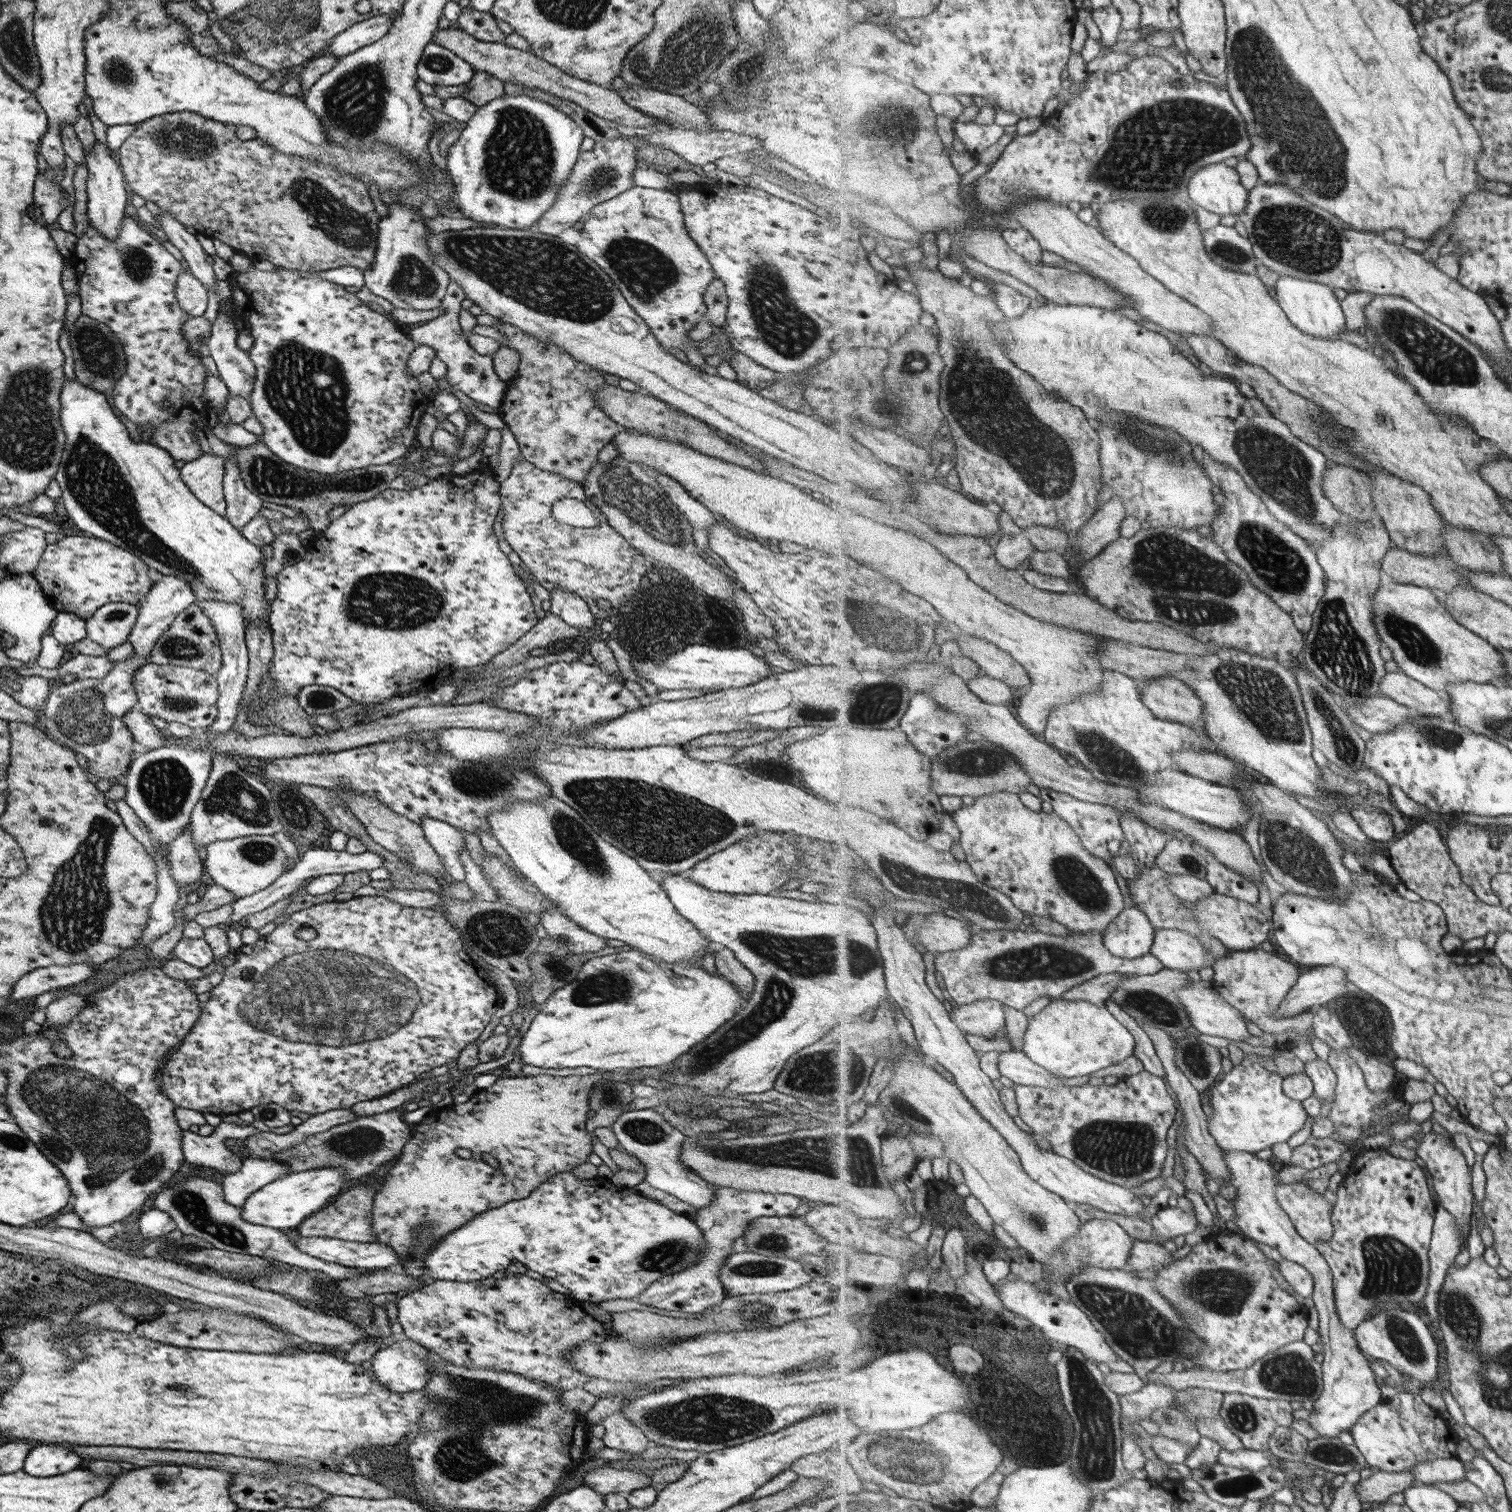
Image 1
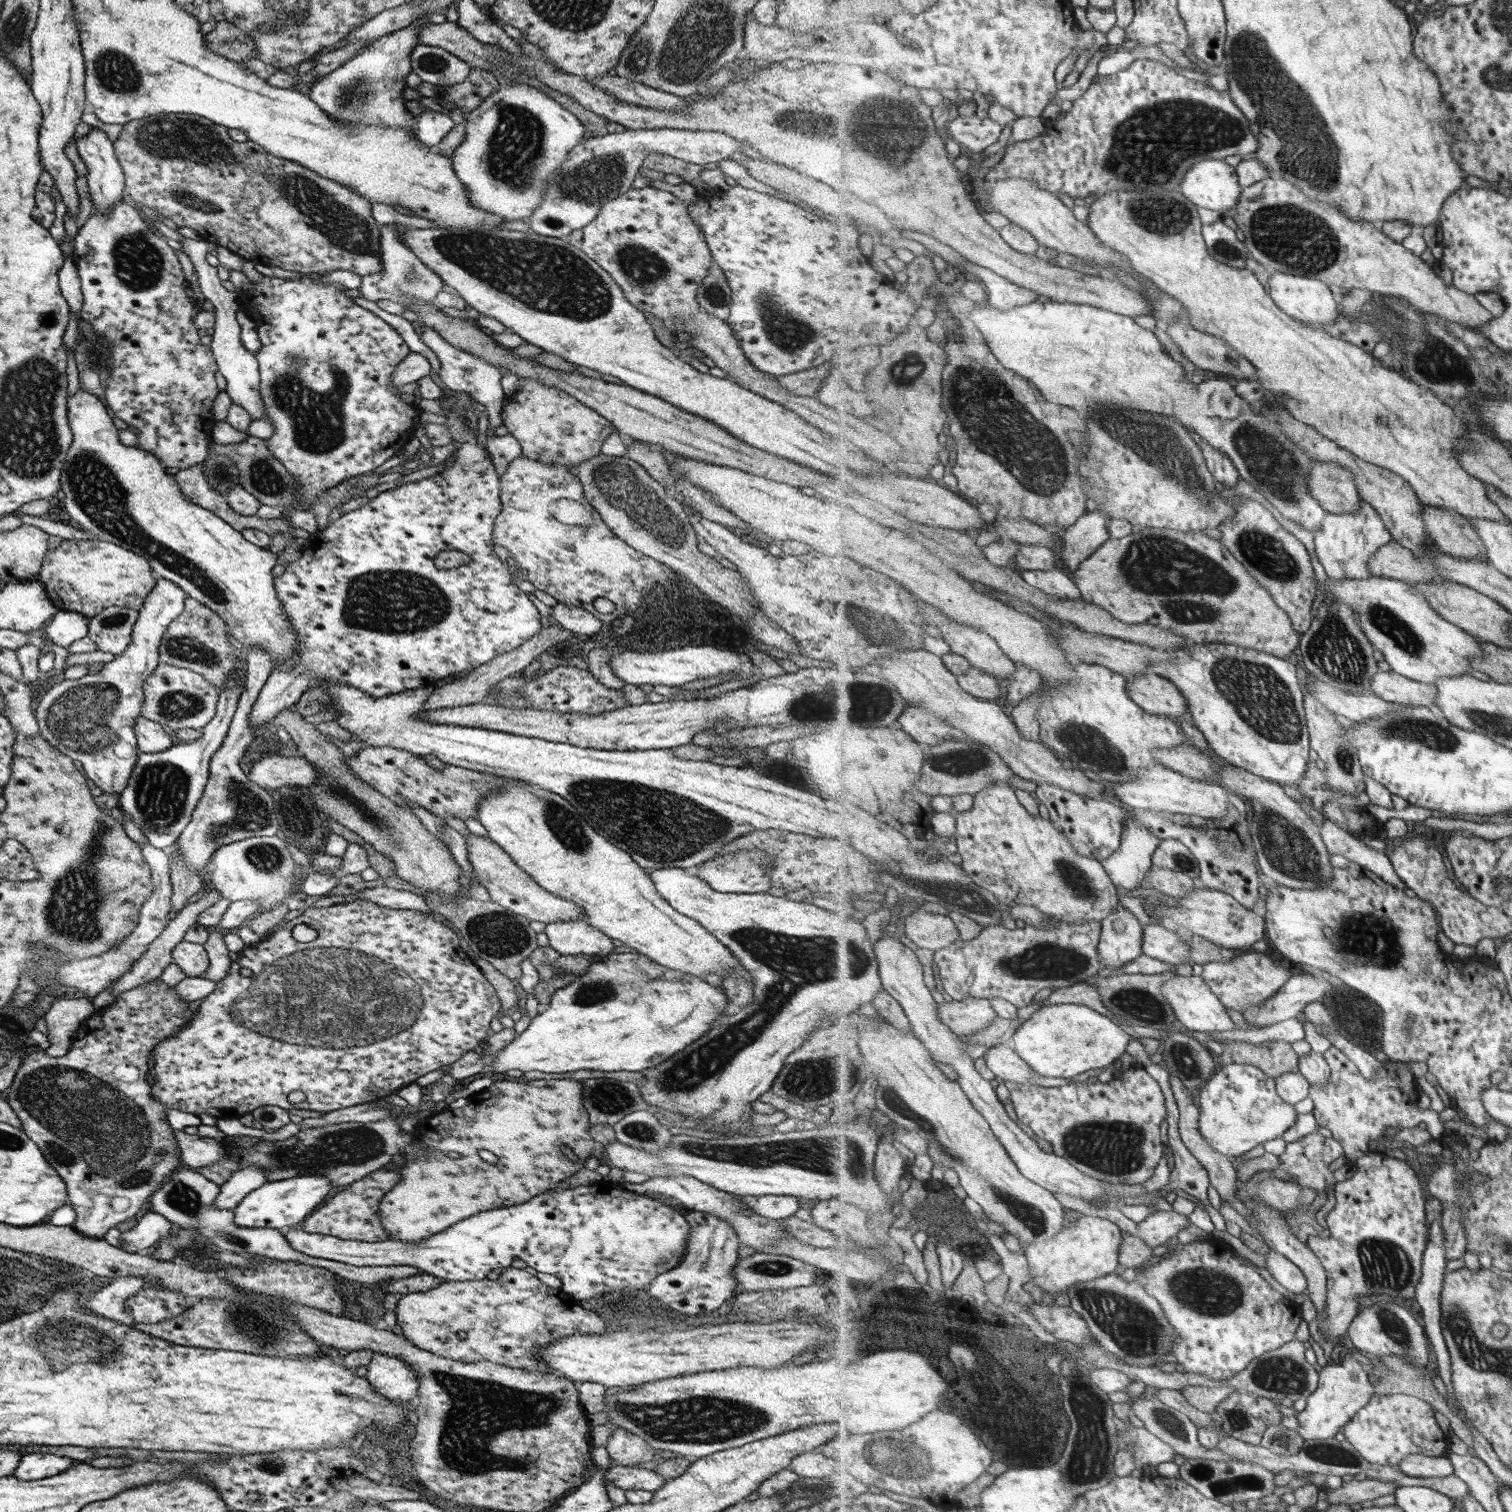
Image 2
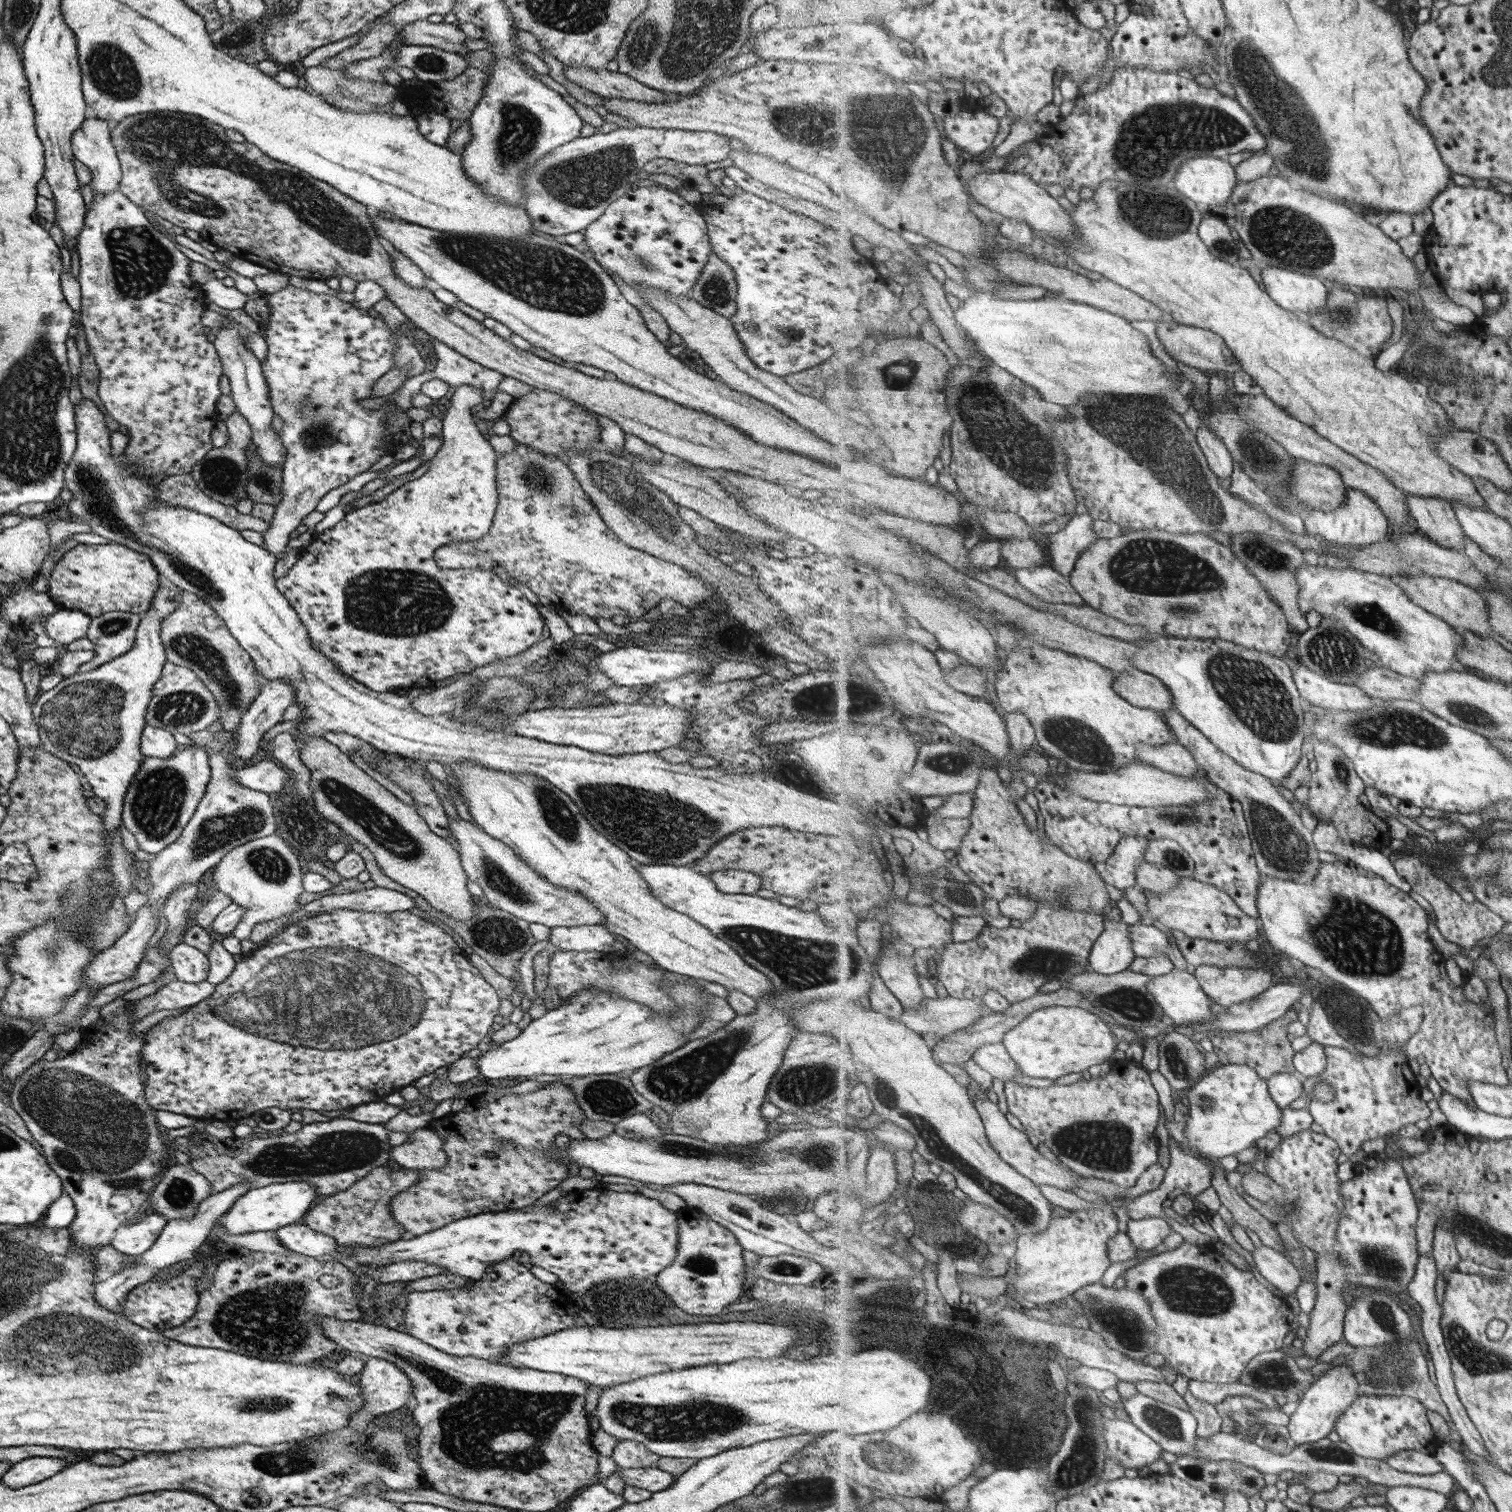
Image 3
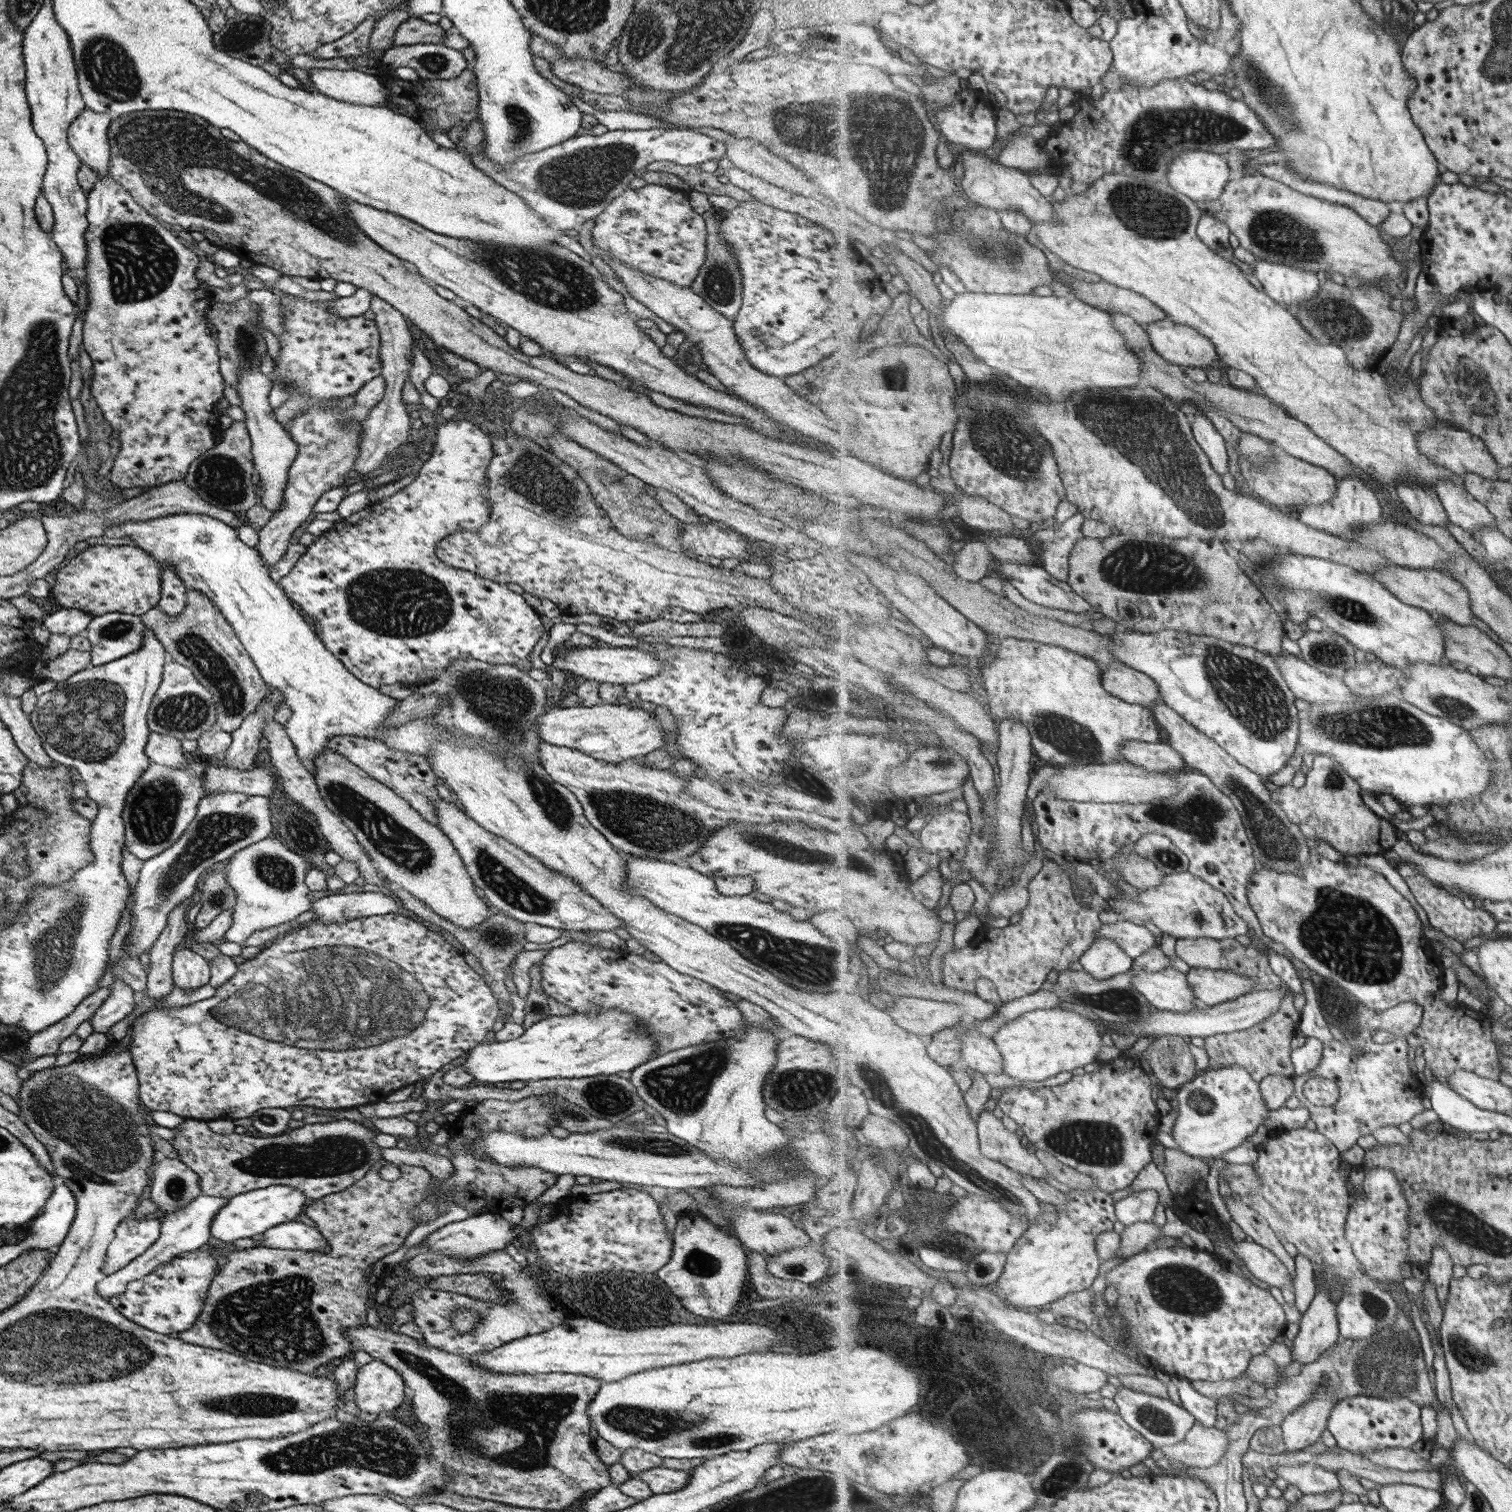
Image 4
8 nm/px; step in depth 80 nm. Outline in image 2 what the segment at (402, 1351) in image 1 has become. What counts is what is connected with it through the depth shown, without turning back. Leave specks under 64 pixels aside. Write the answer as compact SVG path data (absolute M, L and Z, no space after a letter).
M372 1354L364 1377L375 1393L394 1403L407 1403L418 1389L416 1376L408 1364L386 1354Z

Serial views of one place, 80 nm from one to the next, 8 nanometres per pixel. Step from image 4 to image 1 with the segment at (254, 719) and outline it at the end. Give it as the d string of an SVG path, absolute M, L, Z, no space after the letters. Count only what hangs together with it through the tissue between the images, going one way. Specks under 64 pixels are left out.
M481 465L478 469L461 475L449 474L437 477L431 480L431 483L414 490L385 490L373 499L352 504L342 516L330 522L326 530L316 532L313 539L304 545L303 560L283 567L274 578L277 593L270 604L269 616L266 617L272 637L270 671L274 682L270 698L281 695L295 697L302 686L318 684L334 688L353 702L361 704L382 702L394 695L408 692L409 689L428 690L444 682L457 668L482 665L499 652L503 652L521 636L532 631L538 620L533 613L530 593L513 572L513 567L505 554L499 550L497 538L492 530L492 524L500 508L498 489L492 469Z

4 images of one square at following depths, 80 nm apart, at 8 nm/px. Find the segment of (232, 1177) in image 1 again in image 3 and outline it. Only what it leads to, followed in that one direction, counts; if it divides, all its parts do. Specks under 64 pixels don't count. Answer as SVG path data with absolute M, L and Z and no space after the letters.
M239 1181L232 1184L224 1191L210 1194L204 1198L197 1207L196 1213L191 1218L178 1218L177 1220L168 1220L165 1226L161 1229L160 1236L153 1242L145 1252L136 1257L136 1262L128 1266L121 1272L115 1274L105 1275L96 1280L93 1284L93 1297L95 1302L105 1310L120 1314L120 1300L123 1300L127 1293L136 1286L143 1284L149 1280L155 1272L159 1272L169 1264L175 1264L179 1260L185 1260L192 1257L193 1251L197 1250L205 1240L207 1241L211 1236L210 1228L212 1224L219 1218L221 1214L227 1212L231 1208L232 1202L235 1202L248 1188L247 1181Z

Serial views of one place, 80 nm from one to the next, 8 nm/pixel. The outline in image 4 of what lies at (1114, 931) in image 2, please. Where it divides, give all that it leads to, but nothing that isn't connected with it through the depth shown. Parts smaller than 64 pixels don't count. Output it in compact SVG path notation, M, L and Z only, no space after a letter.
M1100 938L1081 957L1079 963L1093 978L1108 981L1113 976L1133 970L1134 960L1117 941Z

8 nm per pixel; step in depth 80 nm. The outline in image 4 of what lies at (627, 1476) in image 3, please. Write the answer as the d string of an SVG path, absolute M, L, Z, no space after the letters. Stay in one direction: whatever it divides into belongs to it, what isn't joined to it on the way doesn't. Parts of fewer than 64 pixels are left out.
M656 1467L643 1470L643 1472L630 1477L641 1480L641 1483L649 1487L652 1494L658 1495L685 1488L687 1480L689 1480L689 1472L691 1471Z

